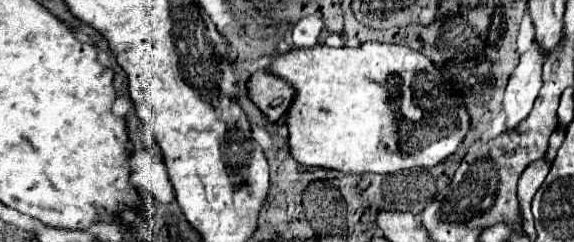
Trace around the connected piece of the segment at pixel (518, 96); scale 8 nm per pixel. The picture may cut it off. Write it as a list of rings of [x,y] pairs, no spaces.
[[[534,43],[520,57],[520,65],[510,75],[502,103],[502,111],[506,113],[506,129],[514,129],[528,117],[542,87],[542,63],[544,53]]]

